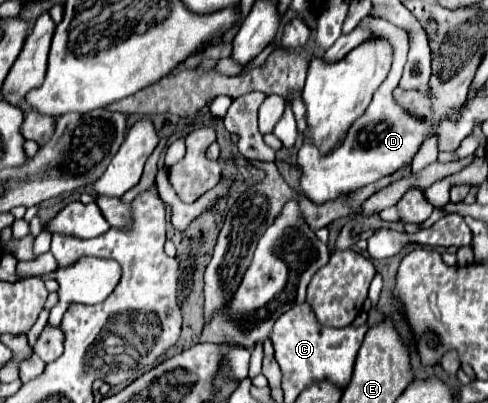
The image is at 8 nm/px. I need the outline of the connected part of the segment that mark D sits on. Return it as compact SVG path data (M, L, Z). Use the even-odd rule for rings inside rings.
M402 54L394 56L388 78L376 90L366 112L358 118L358 122L352 124L350 134L346 134L346 140L332 154L320 156L318 150L314 146L310 146L308 140L304 140L300 188L314 204L324 204L324 202L336 200L342 194L350 194L356 188L376 182L378 178L396 172L404 164L410 164L414 154L422 146L422 142L428 138L428 134L430 134L428 122L422 122L422 120L406 114L392 98L392 90L396 88L396 66L404 64L404 60L406 58Z

